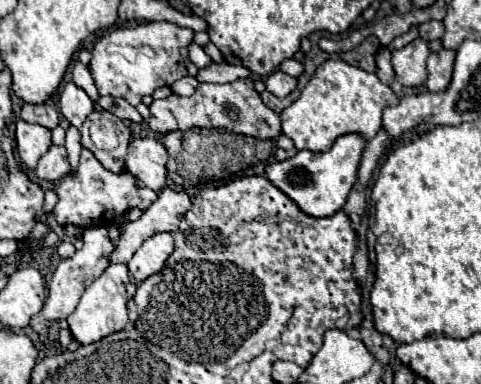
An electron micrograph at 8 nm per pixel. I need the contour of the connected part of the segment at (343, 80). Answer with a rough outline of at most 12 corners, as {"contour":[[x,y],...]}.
{"contour":[[340,59],[316,69],[282,111],[298,151],[370,141],[400,103],[376,75]]}

